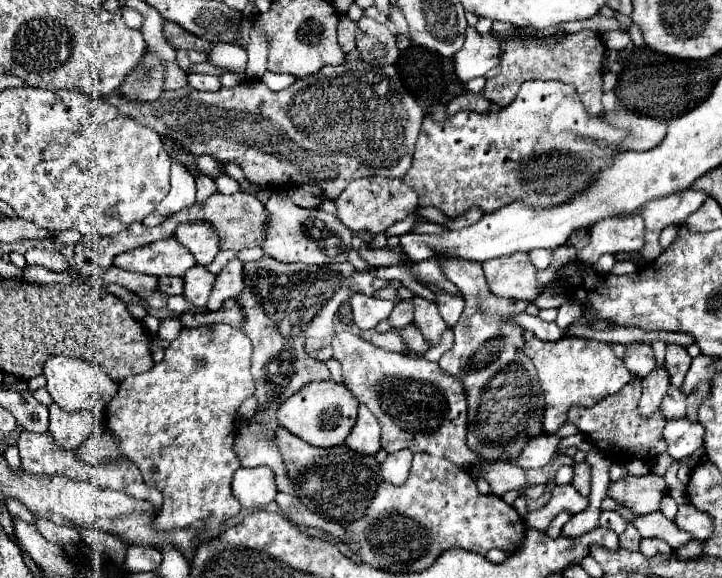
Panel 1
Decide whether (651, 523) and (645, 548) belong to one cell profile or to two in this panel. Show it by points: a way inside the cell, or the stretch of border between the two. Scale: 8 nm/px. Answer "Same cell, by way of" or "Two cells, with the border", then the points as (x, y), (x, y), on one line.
Two cells, with the border (643, 539), (659, 538), (660, 540), (666, 542), (666, 544), (669, 544), (673, 549)

